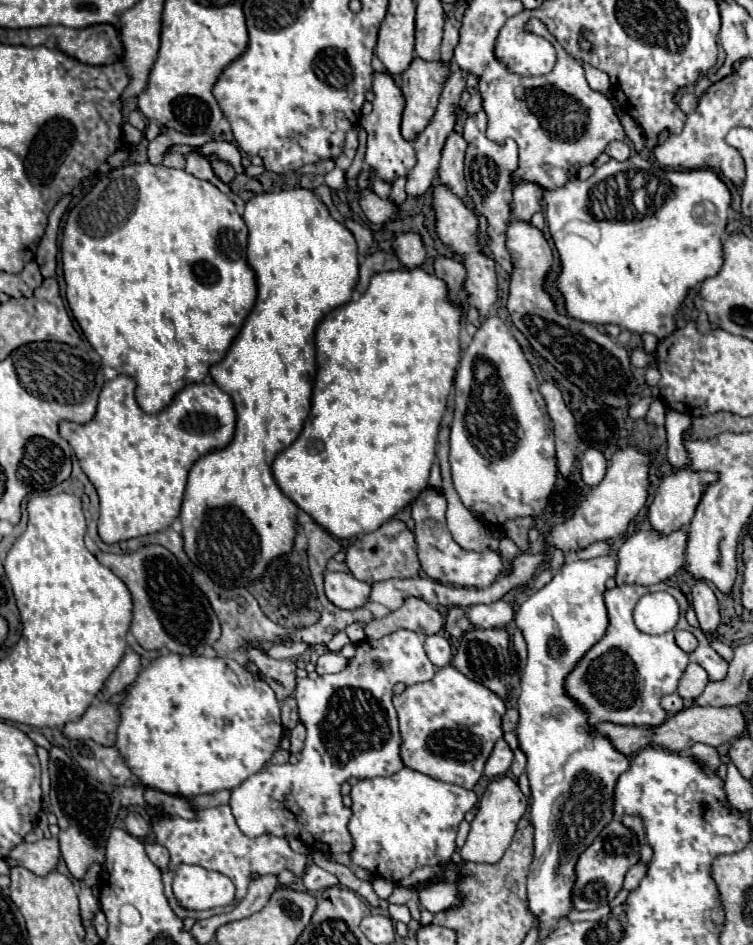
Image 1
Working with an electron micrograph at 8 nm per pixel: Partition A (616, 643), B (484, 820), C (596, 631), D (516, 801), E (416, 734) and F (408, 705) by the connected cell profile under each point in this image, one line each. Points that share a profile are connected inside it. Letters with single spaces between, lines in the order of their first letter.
A
B D
C
E F

